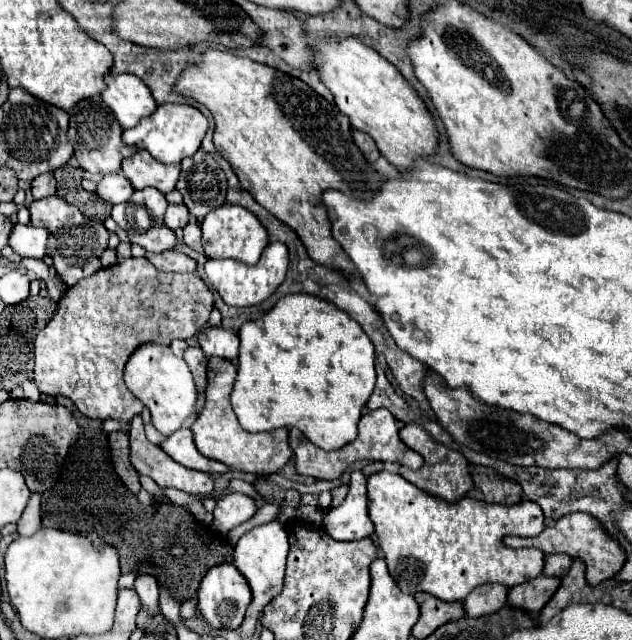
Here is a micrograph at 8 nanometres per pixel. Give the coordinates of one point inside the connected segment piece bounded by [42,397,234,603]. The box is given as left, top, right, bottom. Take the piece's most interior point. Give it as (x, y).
(90, 500)

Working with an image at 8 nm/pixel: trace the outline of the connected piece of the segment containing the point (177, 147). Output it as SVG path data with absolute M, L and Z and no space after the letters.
M160 105L154 111L154 115L150 115L148 119L142 119L142 123L124 131L122 141L126 145L146 149L158 163L178 165L178 163L182 163L182 159L192 157L200 149L200 143L206 135L206 129L208 129L208 121L196 107L190 107L190 105Z

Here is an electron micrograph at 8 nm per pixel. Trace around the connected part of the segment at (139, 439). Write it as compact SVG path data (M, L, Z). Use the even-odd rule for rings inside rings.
M136 415L132 421L130 421L130 459L132 459L132 465L136 467L138 473L142 475L148 475L152 477L160 487L174 487L174 489L180 489L180 491L186 491L190 495L198 495L198 493L212 493L214 491L214 483L212 483L212 477L208 473L202 473L202 471L194 471L194 469L186 469L182 465L176 465L172 457L168 457L158 445L152 445L148 443L146 435L144 435L144 422L140 415Z

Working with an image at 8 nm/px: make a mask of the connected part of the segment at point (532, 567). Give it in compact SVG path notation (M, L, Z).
M386 469L368 477L368 499L370 519L376 527L388 571L408 595L424 591L442 601L464 601L478 585L500 583L514 587L542 575L542 551L508 549L502 545L504 535L536 537L542 533L544 515L528 499L514 507L488 505L470 497L458 503L442 503L442 499L434 499Z

